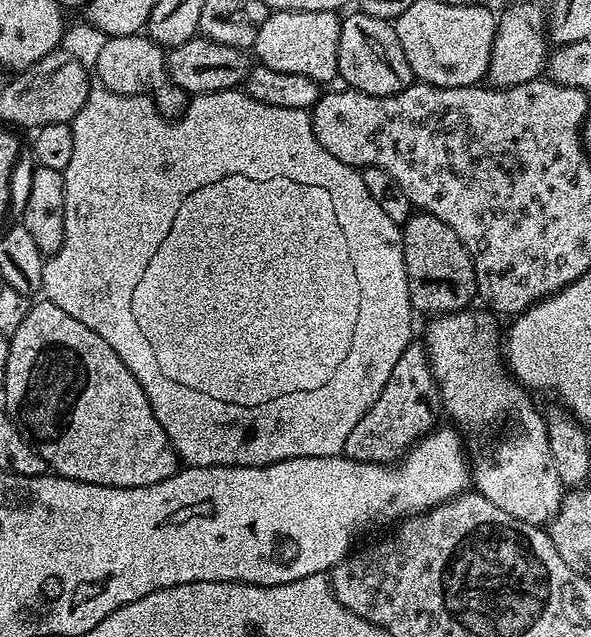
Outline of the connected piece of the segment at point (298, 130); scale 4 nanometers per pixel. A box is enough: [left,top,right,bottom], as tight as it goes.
[41,88,412,467]

